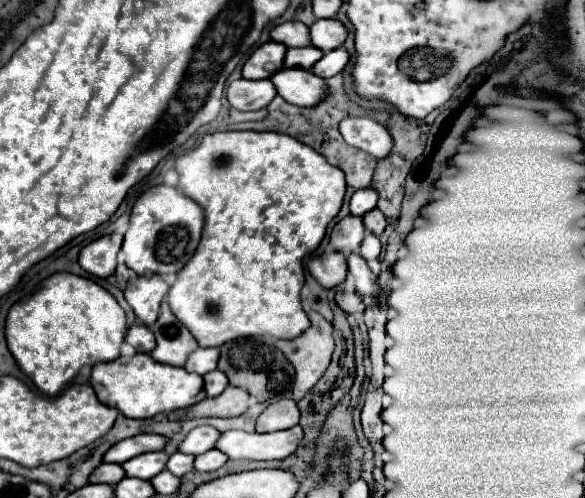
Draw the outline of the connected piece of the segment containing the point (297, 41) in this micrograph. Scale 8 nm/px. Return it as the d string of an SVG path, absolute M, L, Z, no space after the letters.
M287 21L281 25L275 25L271 29L271 39L277 43L283 43L285 47L307 47L309 41L309 27L301 21Z

